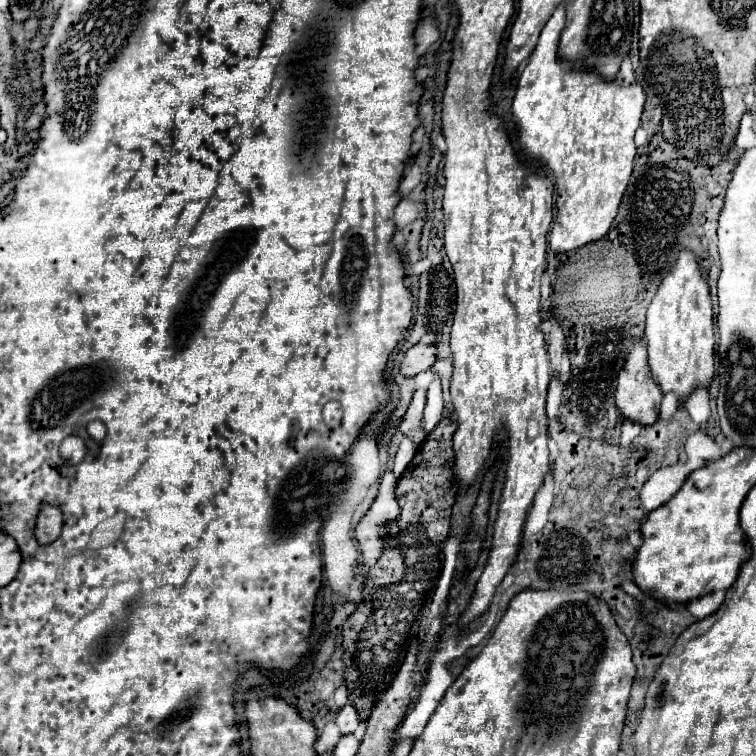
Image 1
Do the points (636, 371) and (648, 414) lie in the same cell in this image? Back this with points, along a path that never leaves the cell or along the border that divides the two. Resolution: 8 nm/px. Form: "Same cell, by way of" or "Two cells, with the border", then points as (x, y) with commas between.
Same cell, by way of (632, 388)

